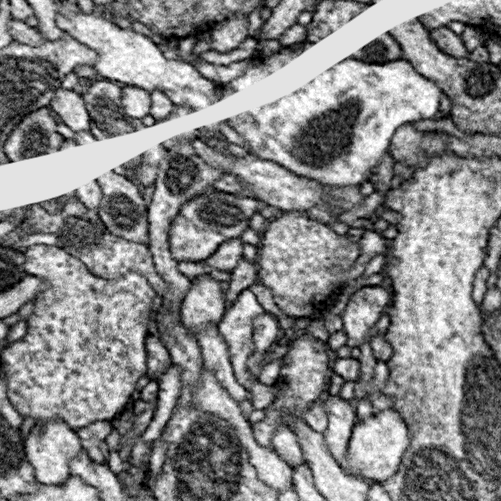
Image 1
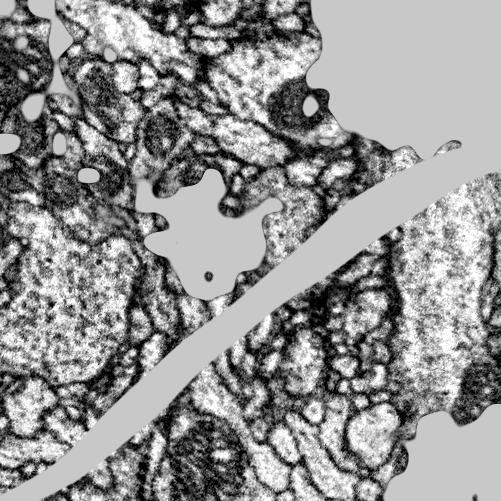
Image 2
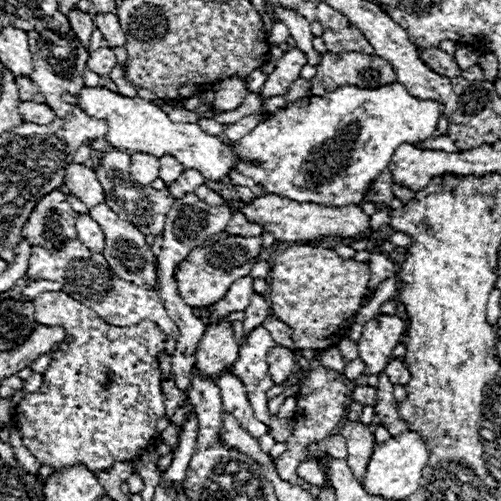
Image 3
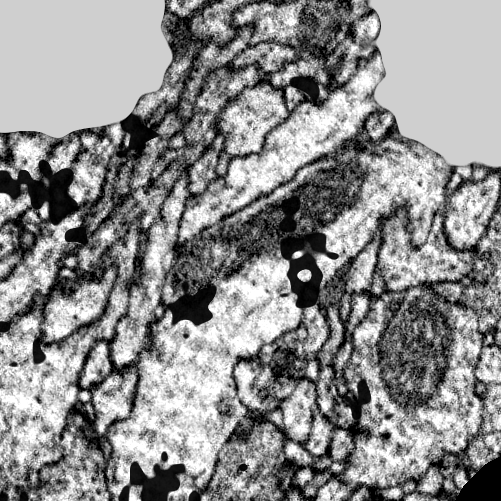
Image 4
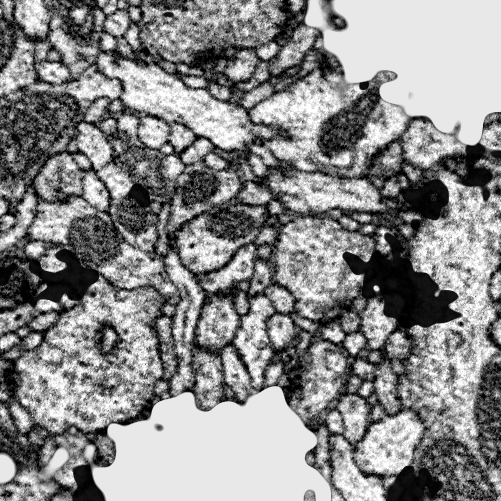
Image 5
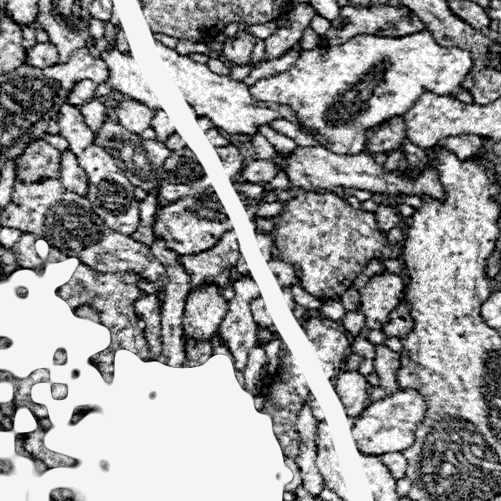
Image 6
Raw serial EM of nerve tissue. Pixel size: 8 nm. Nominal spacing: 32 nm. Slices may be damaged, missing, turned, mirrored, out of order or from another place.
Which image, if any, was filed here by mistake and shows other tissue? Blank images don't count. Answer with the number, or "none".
4

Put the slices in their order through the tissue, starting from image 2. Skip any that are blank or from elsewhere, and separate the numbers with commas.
2, 1, 3, 5, 6

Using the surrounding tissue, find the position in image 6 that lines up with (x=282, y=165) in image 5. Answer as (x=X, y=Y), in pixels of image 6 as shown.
(x=283, y=142)

